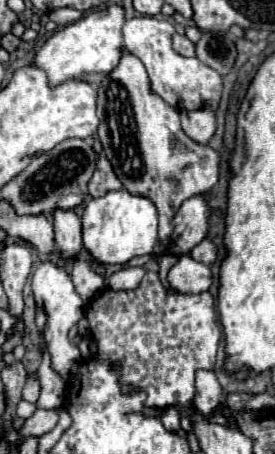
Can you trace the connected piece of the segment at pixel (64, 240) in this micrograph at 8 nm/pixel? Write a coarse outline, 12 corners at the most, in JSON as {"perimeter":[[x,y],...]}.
{"perimeter":[[55,208],[53,226],[67,264],[83,248],[81,218],[73,210]]}

